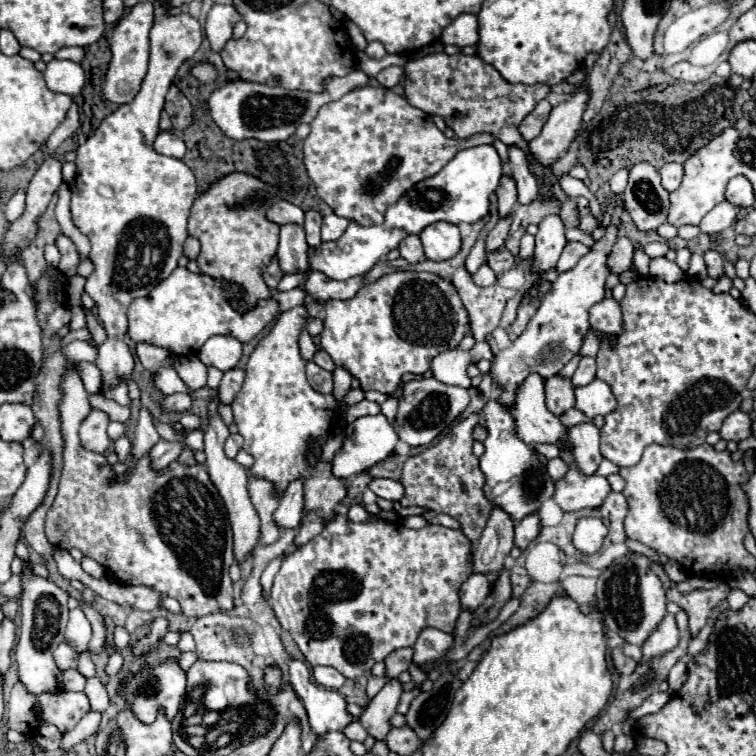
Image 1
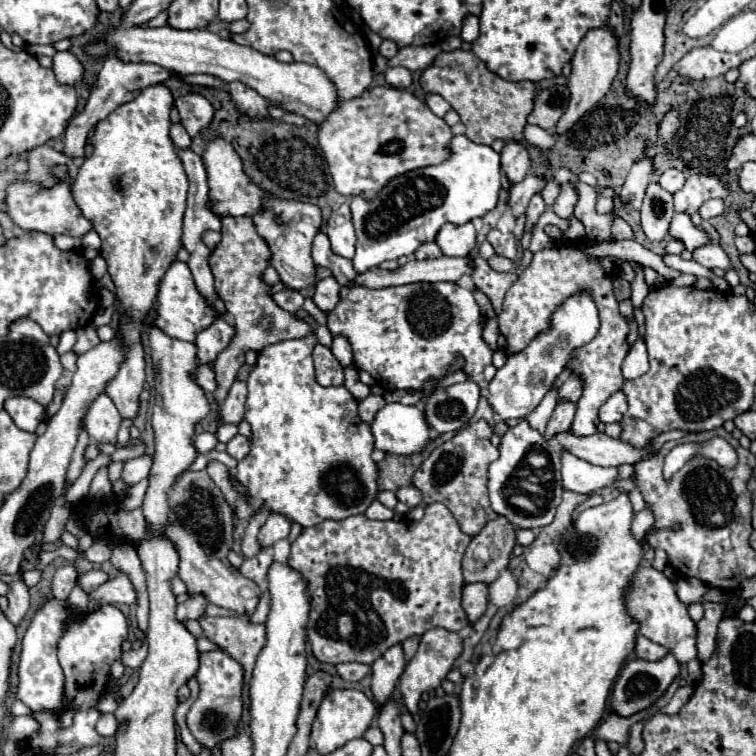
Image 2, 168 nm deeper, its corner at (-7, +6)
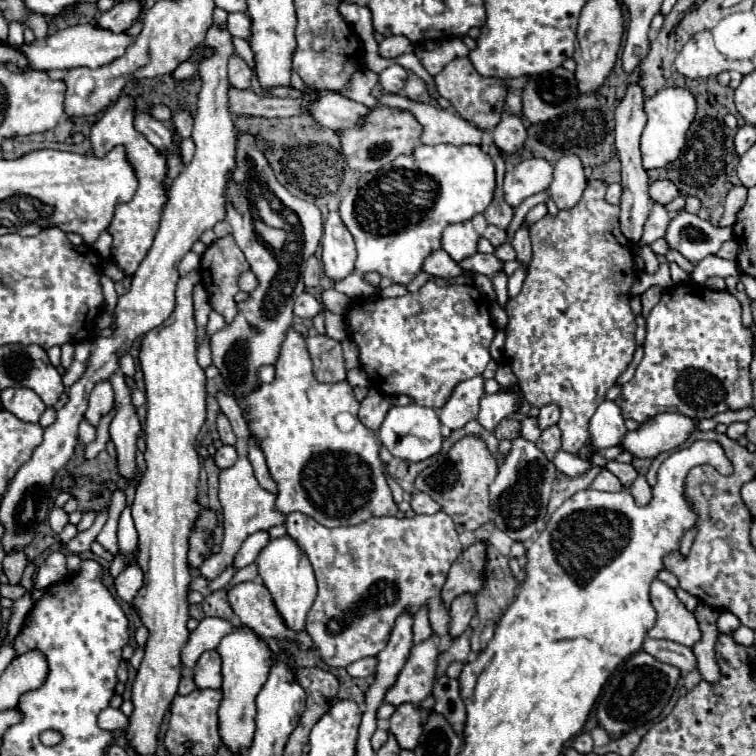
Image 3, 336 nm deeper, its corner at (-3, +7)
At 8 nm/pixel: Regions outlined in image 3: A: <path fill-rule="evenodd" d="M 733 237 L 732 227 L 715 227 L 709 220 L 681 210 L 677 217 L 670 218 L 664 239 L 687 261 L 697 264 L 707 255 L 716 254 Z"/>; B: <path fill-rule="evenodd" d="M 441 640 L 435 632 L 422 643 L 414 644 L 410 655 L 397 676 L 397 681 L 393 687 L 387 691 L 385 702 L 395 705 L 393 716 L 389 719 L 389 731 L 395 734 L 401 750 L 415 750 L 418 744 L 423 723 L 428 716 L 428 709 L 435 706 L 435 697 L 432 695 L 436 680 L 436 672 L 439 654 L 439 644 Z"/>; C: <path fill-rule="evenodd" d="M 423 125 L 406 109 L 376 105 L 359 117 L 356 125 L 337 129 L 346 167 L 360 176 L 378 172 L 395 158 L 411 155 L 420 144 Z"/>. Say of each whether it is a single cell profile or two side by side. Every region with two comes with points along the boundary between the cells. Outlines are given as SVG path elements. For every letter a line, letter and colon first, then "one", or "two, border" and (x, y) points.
A: one
B: two, border (431, 695), (427, 696), (418, 705), (404, 703), (396, 706)
C: one

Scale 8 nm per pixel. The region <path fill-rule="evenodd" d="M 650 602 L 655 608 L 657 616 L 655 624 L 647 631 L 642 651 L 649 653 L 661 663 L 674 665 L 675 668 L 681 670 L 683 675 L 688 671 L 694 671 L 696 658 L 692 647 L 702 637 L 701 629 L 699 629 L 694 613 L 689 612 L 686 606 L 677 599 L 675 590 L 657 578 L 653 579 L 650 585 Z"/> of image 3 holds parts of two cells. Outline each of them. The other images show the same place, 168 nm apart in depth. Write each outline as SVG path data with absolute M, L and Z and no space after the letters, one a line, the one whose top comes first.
M653 579L650 585L650 602L657 613L655 624L647 631L650 639L673 641L692 648L702 637L694 613L660 579Z
M646 636L643 641L642 651L649 653L661 663L674 665L681 670L682 674L694 671L696 668L696 658L692 648L667 640L650 639Z

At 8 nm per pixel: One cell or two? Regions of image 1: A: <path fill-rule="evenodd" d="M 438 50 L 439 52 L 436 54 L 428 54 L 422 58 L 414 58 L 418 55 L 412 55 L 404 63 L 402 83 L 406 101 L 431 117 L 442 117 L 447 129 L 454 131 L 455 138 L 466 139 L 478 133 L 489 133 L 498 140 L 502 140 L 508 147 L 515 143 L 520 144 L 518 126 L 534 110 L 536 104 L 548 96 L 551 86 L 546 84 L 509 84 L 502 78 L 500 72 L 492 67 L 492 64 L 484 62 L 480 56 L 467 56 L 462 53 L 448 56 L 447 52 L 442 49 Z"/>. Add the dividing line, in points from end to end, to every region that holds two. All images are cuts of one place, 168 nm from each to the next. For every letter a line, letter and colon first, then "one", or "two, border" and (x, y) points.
A: one

